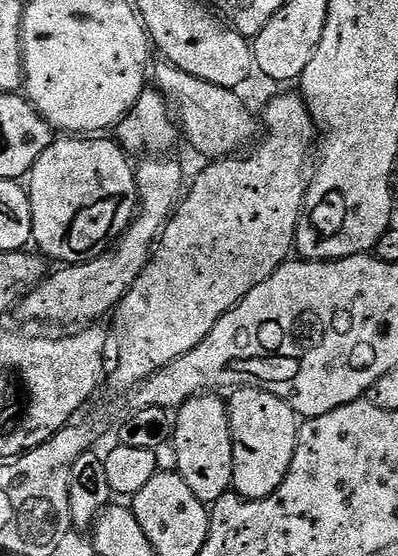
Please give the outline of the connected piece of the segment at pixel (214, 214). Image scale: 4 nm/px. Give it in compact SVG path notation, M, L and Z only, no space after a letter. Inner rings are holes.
M294 94L279 95L268 105L267 112L261 115L262 126L263 123L267 126L267 136L263 140L260 138L254 144L250 153L243 153L230 159L211 161L208 167L193 179L191 192L188 193L187 191L182 196L181 202L176 206L171 218L168 219L166 227L163 228L157 240L157 246L152 250L151 259L141 273L141 277L137 277L135 284L127 290L126 297L115 308L113 318L110 320L110 322L112 321L111 327L109 326L109 343L113 348L113 355L115 351L115 368L112 371L110 368L109 383L111 379L112 385L120 393L130 391L131 388L141 381L145 381L155 371L160 371L162 367L169 365L177 357L189 353L189 349L197 349L197 345L201 345L201 341L205 341L205 337L209 337L209 329L213 329L213 325L217 325L217 321L221 321L221 317L225 313L229 313L229 309L236 307L250 291L257 289L257 285L261 285L261 281L265 281L271 276L281 264L288 262L290 255L287 254L292 254L295 246L295 226L299 224L299 215L303 211L303 199L307 195L307 184L309 182L307 154L310 151L312 154L317 143L315 123L308 113L307 102L303 100L302 94Z

